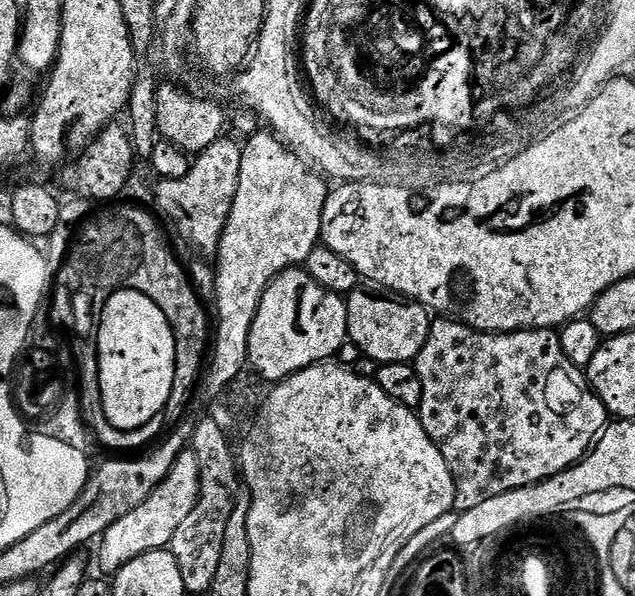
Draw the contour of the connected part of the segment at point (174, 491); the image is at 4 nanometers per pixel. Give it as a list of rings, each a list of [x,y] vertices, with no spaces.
[[[185,450],[174,462],[170,474],[158,487],[152,491],[150,498],[142,502],[126,518],[118,518],[110,530],[106,530],[98,541],[100,547],[100,568],[109,574],[121,572],[134,558],[138,558],[147,552],[158,552],[167,549],[174,538],[174,530],[186,522],[190,510],[200,500],[200,471],[198,470],[198,458]]]

